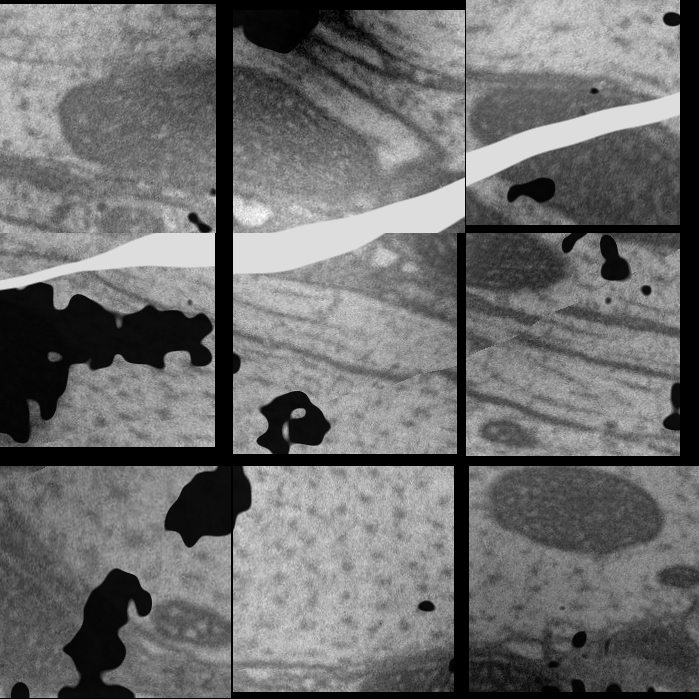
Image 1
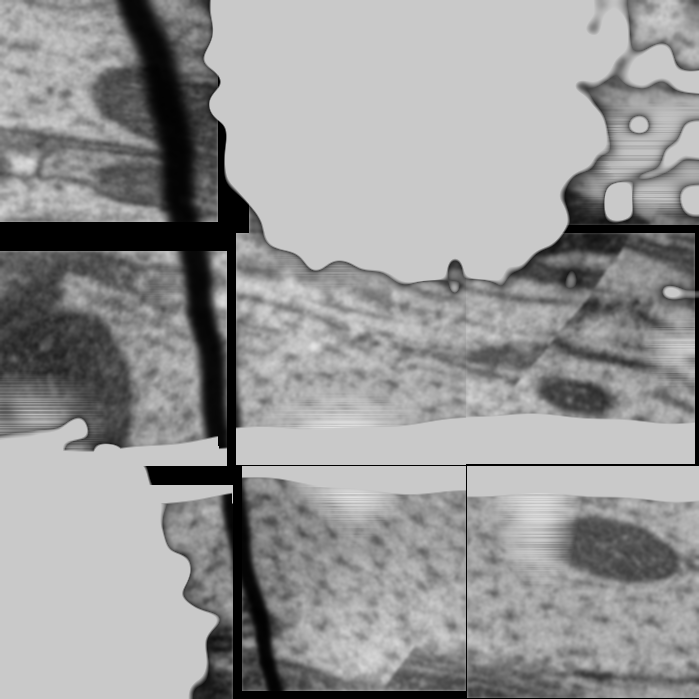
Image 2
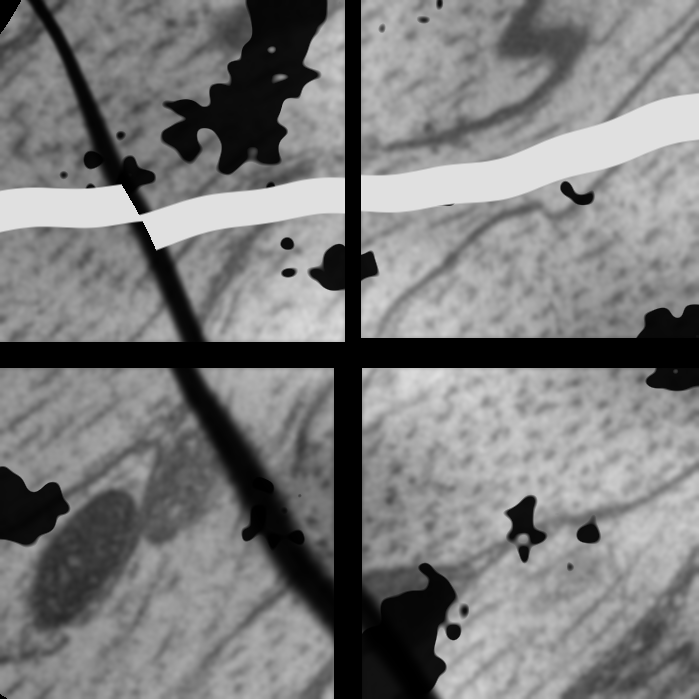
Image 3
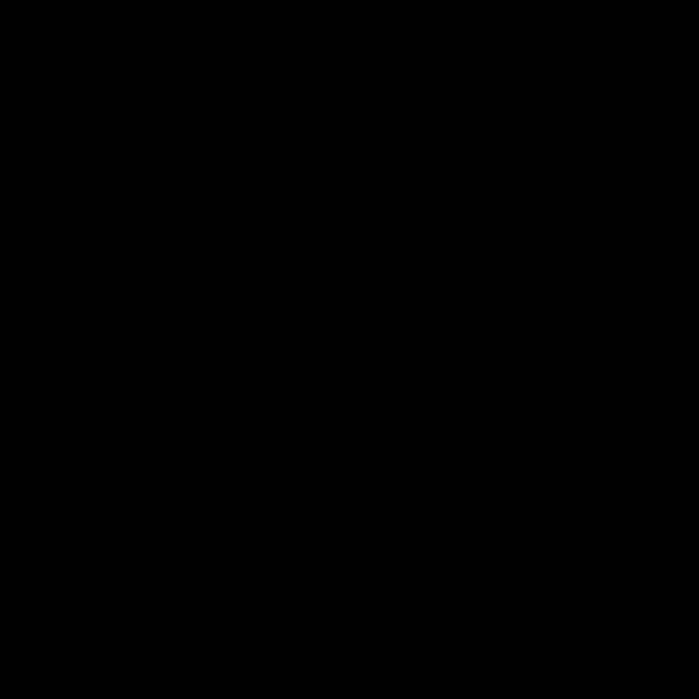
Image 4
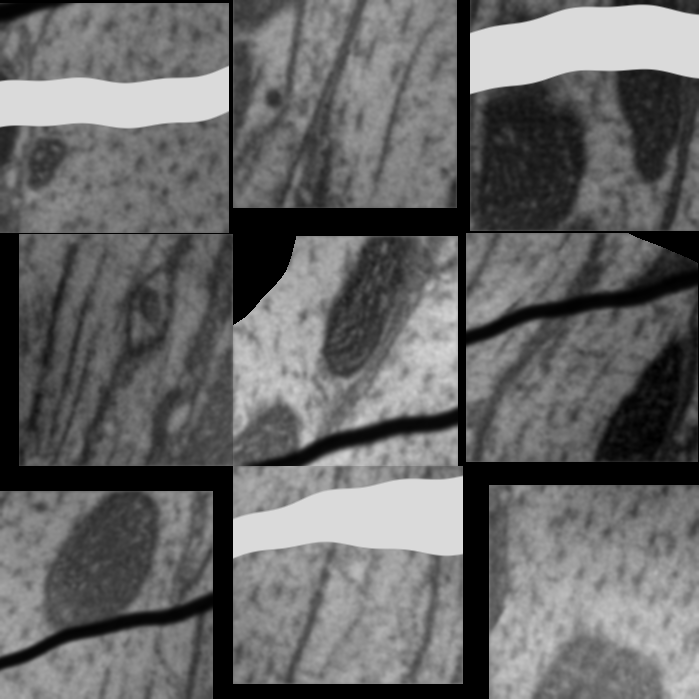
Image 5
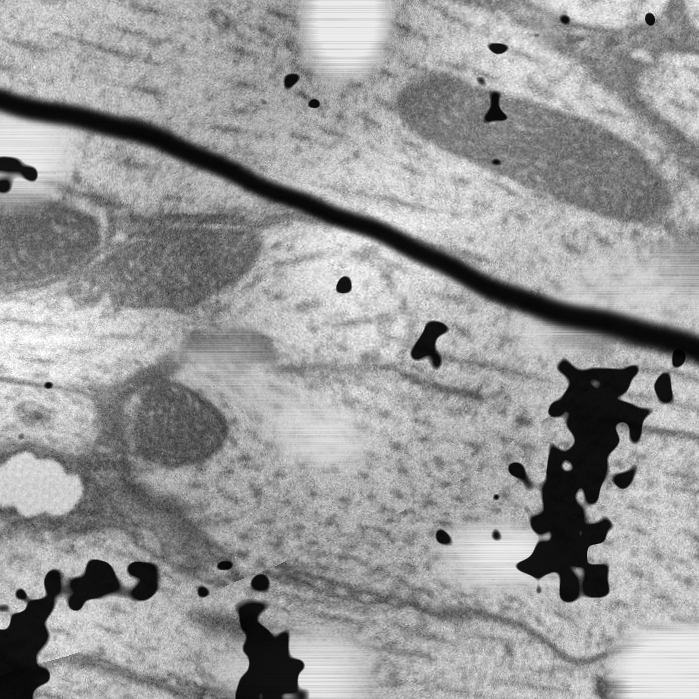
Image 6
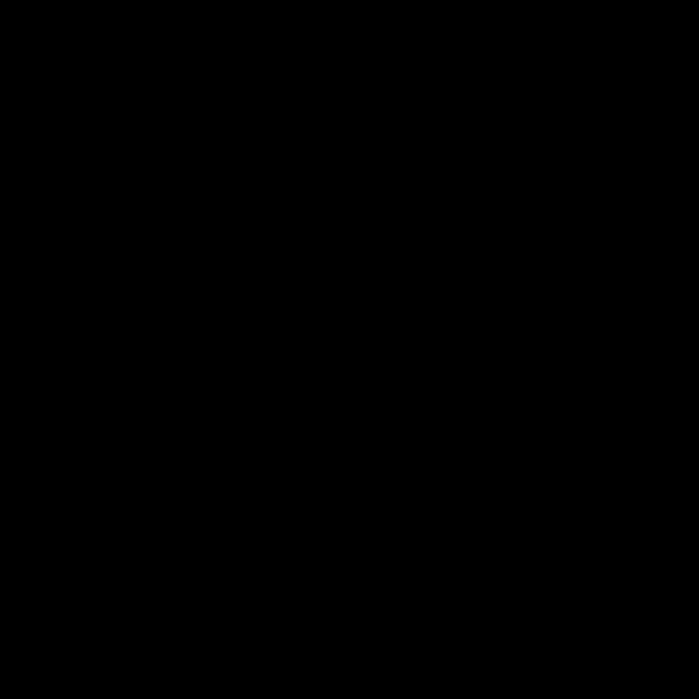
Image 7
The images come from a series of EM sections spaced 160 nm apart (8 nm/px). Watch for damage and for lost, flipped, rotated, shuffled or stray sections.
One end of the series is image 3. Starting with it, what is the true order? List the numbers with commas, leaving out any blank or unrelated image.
3, 6, 2, 1, 5

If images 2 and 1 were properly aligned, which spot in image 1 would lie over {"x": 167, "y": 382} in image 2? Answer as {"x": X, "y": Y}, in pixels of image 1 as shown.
{"x": 142, "y": 372}

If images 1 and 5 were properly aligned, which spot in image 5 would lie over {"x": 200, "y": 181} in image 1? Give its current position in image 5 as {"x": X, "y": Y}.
{"x": 203, "y": 315}

